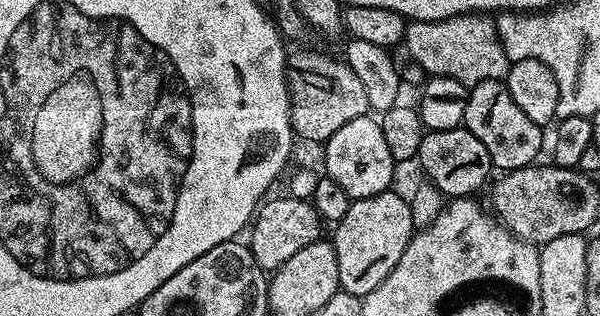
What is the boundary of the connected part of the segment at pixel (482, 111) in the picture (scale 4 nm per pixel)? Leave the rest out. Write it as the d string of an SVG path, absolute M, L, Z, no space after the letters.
M504 80L481 81L469 88L463 127L475 134L483 146L487 146L487 154L491 154L494 169L502 173L527 168L540 157L537 155L541 152L542 125L531 122L531 118L519 110Z

